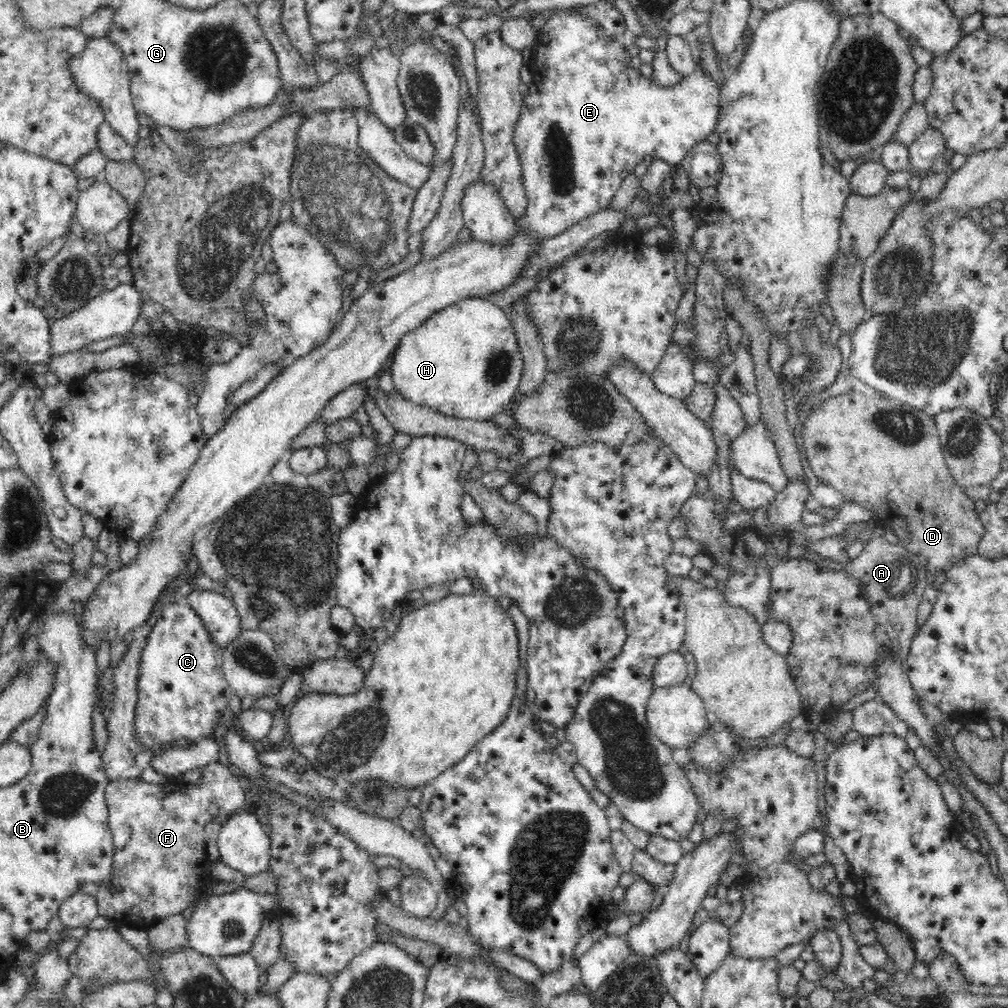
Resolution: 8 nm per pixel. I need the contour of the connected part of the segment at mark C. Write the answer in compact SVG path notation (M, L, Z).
M177 601L163 606L139 659L138 702L134 718L138 743L152 751L155 757L173 749L174 742L179 740L211 738L234 690L222 671L223 649L207 633L192 605Z

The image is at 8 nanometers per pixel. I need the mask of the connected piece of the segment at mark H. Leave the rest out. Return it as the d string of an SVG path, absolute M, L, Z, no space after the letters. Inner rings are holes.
M482 297L459 300L428 317L397 345L391 366L394 386L406 400L464 420L489 420L508 407L523 373L524 361L513 322L492 301Z

